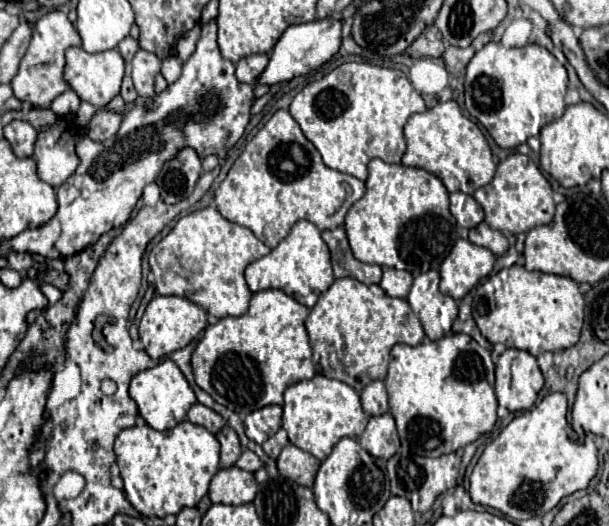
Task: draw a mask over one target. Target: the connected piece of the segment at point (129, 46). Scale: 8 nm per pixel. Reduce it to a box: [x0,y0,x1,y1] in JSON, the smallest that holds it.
[118,36,138,64]

